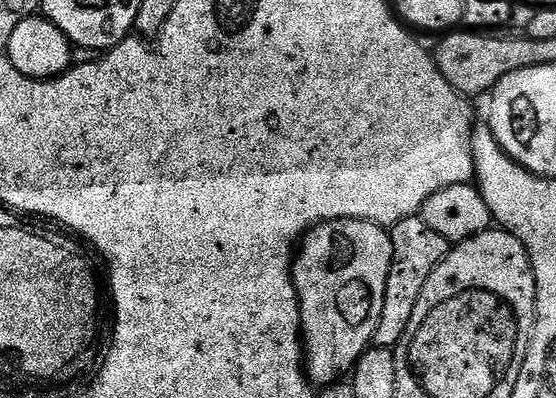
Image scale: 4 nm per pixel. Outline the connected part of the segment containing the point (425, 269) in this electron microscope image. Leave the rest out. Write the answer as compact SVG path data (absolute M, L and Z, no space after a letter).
M420 215L392 226L391 236L393 258L387 275L387 295L383 295L383 315L379 315L379 327L375 327L373 336L373 345L378 349L393 349L399 339L403 339L403 331L407 331L407 323L411 323L411 314L415 312L415 303L419 303L419 295L423 295L427 279L431 279L435 267L451 248L450 241L443 239L439 231L431 231Z

